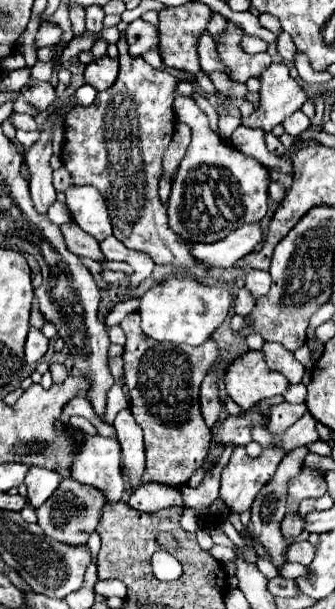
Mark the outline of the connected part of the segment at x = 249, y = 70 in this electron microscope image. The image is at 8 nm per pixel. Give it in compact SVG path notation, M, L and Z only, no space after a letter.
M234 23L226 25L226 37L218 43L218 53L230 69L230 77L236 81L248 81L250 77L260 77L266 67L272 63L268 53L256 53L248 55L240 47L240 37L242 31Z

